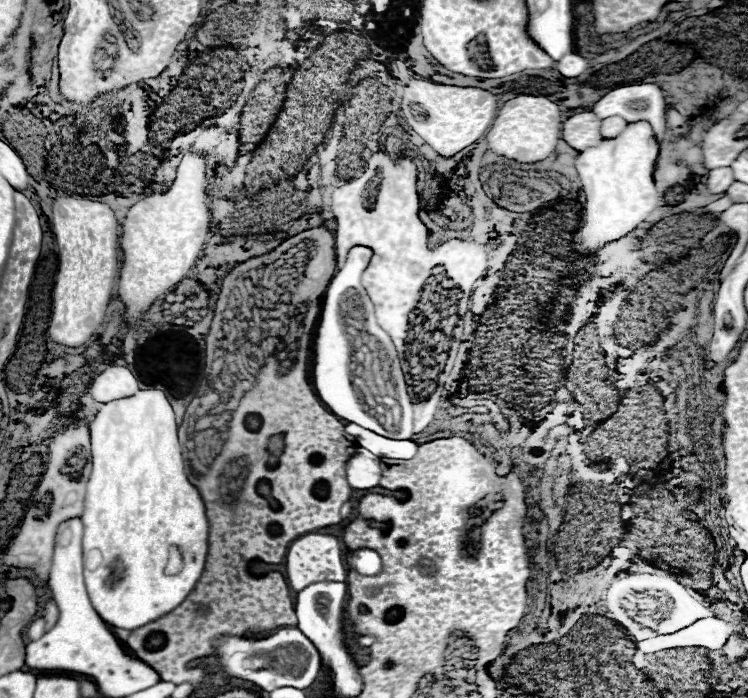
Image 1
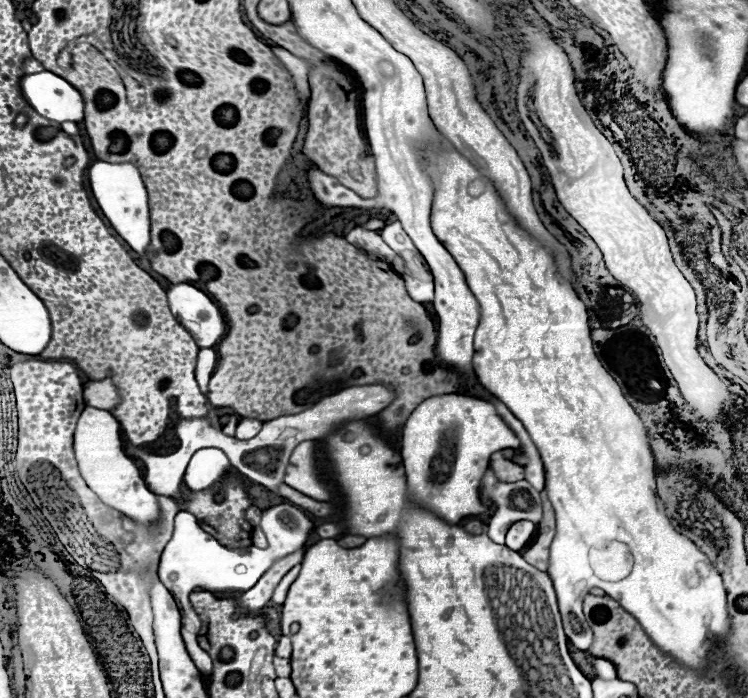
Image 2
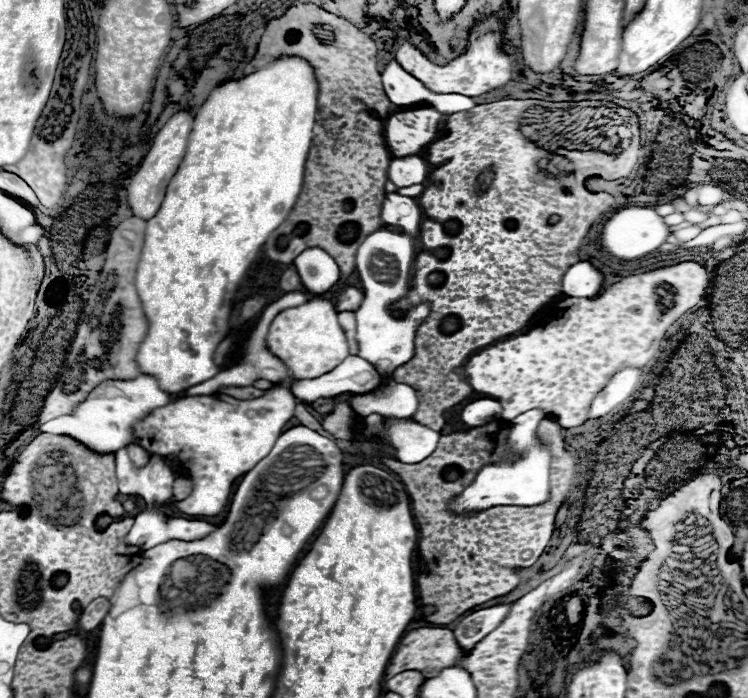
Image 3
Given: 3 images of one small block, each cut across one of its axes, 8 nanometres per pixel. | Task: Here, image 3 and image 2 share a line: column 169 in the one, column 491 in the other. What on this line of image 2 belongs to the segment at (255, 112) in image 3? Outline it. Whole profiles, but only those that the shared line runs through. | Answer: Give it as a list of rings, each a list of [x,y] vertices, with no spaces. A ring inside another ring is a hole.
[[[442,138],[442,152],[438,156],[434,154],[426,154],[428,158],[428,172],[434,178],[434,202],[432,202],[432,230],[438,236],[438,240],[442,240],[442,244],[446,246],[446,250],[454,256],[454,260],[458,262],[458,266],[462,268],[464,276],[466,276],[466,284],[472,290],[472,294],[476,296],[478,304],[480,304],[480,326],[476,330],[474,336],[474,372],[478,376],[478,380],[486,386],[486,390],[490,390],[494,396],[498,396],[498,400],[502,400],[512,412],[514,416],[518,416],[518,420],[522,420],[522,424],[526,426],[532,442],[538,446],[540,456],[544,460],[544,468],[546,468],[546,492],[548,498],[556,510],[556,536],[550,544],[550,558],[548,558],[548,576],[554,582],[554,590],[558,596],[558,606],[560,606],[560,614],[562,614],[562,624],[564,624],[564,632],[568,636],[568,640],[578,648],[578,650],[588,650],[593,640],[593,632],[586,622],[585,615],[582,614],[582,600],[586,594],[590,594],[592,588],[602,588],[608,596],[616,598],[626,612],[630,612],[642,626],[642,630],[648,634],[648,638],[654,642],[654,646],[658,650],[662,650],[664,654],[668,654],[674,662],[678,662],[682,668],[688,670],[696,670],[702,672],[708,668],[710,658],[716,654],[718,646],[722,644],[724,638],[730,636],[732,632],[732,620],[728,614],[728,594],[726,588],[722,584],[722,576],[718,574],[718,570],[714,568],[714,564],[708,560],[708,556],[684,534],[680,534],[680,526],[674,524],[674,518],[668,516],[664,502],[658,496],[658,486],[656,486],[656,454],[652,450],[650,438],[648,438],[648,428],[642,422],[640,414],[630,406],[630,402],[626,400],[622,388],[618,386],[618,382],[608,374],[608,370],[602,368],[600,360],[596,358],[594,350],[592,350],[592,338],[590,338],[590,328],[588,328],[588,312],[584,302],[578,298],[578,294],[574,292],[574,288],[570,284],[566,284],[566,280],[562,280],[562,276],[558,276],[552,252],[548,248],[544,248],[542,244],[538,244],[538,240],[534,240],[532,236],[528,236],[526,232],[522,232],[522,228],[518,228],[514,224],[514,218],[506,212],[498,192],[494,192],[494,186],[490,184],[490,180],[486,180],[480,172],[476,172],[474,166],[470,166],[470,162],[466,158],[462,158],[458,152],[454,152],[454,148],[450,148],[450,144],[446,144],[446,140]]]

